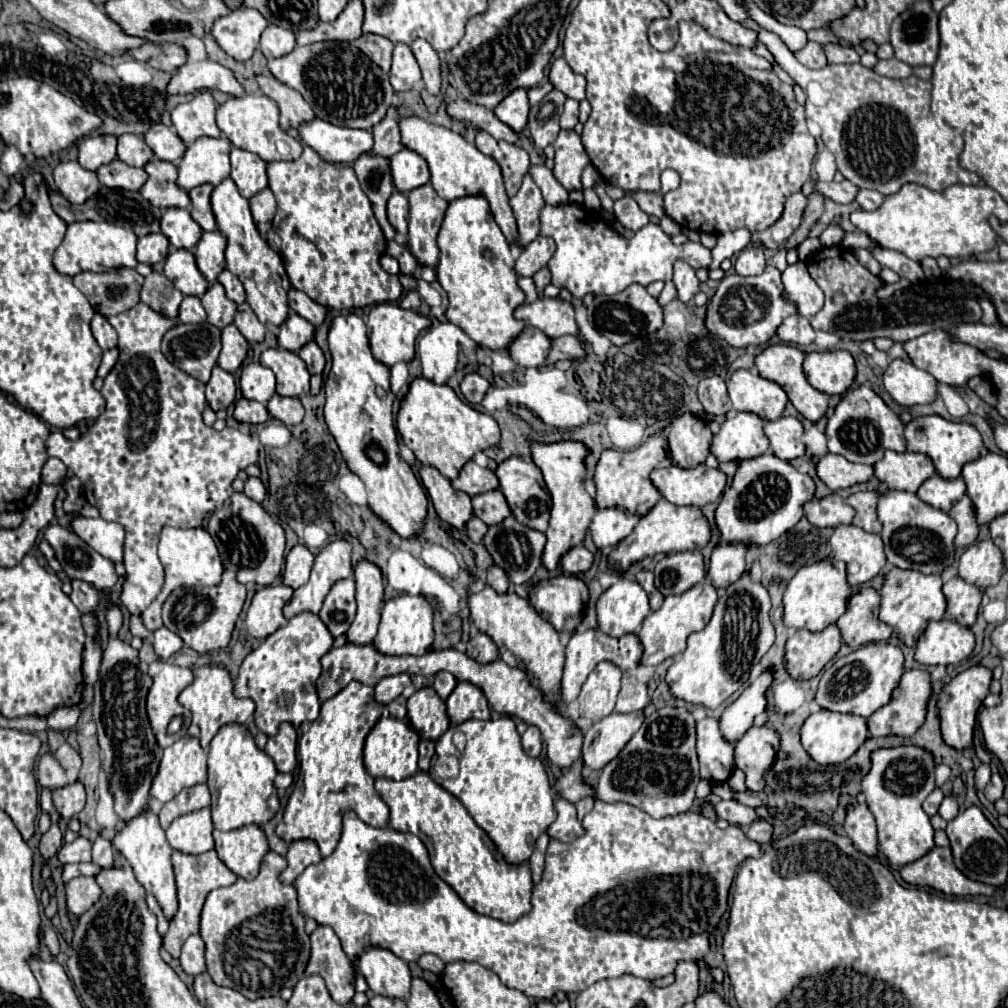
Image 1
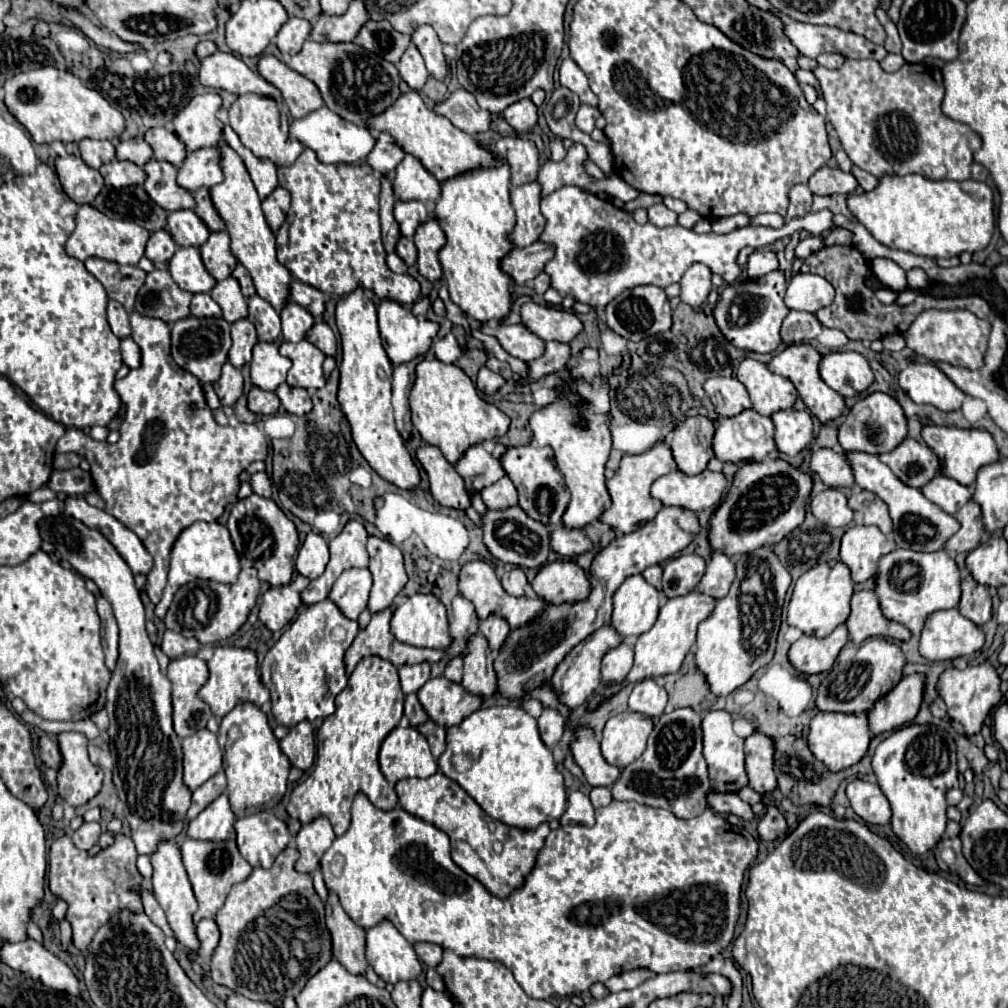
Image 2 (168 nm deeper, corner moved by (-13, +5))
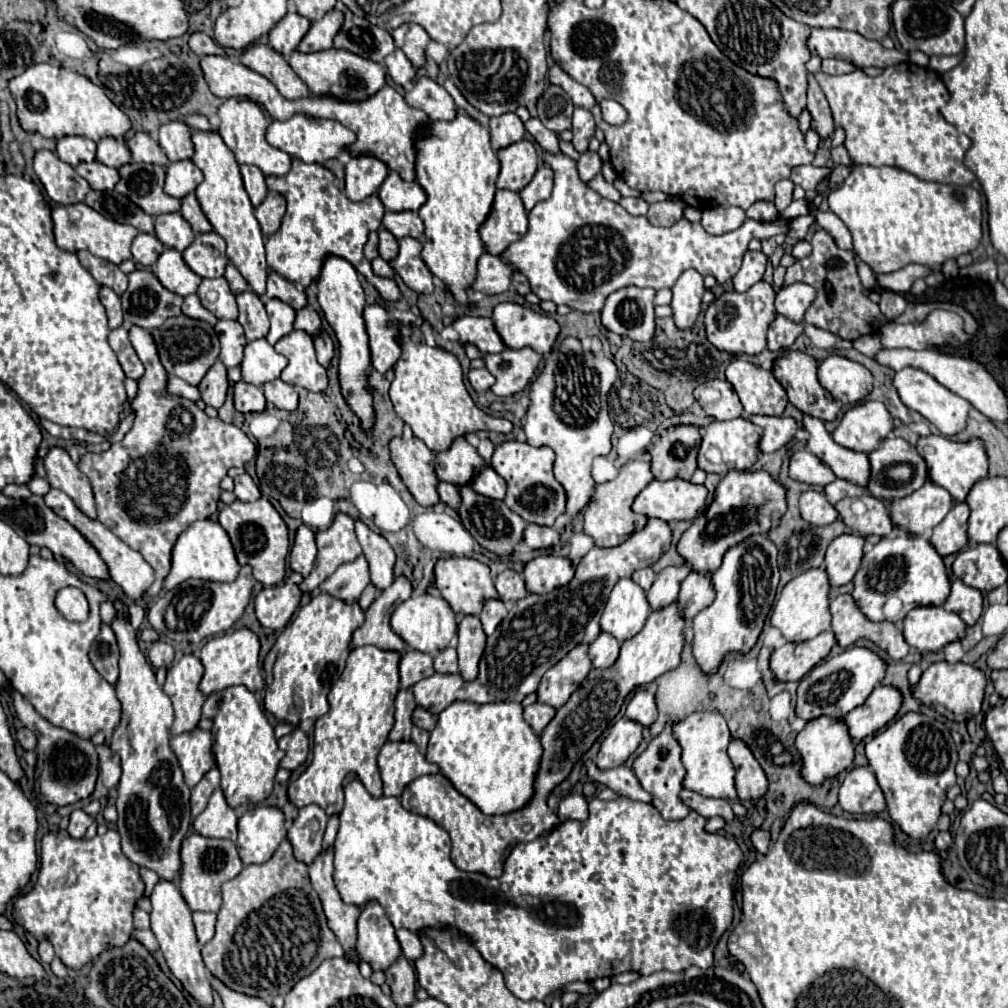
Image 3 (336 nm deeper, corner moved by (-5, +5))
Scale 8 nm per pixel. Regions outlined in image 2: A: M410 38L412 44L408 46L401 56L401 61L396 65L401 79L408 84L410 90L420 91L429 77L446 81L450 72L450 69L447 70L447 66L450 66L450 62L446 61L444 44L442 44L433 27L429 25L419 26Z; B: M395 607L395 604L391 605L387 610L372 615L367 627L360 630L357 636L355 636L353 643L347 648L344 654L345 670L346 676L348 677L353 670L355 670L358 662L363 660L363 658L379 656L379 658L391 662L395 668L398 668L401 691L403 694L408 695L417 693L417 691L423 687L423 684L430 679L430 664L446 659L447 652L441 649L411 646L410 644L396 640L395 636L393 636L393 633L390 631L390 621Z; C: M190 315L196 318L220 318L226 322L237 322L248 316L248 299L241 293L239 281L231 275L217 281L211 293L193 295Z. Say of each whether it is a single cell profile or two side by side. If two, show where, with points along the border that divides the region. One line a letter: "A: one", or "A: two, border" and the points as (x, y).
A: two, border (412, 44), (423, 58), (426, 70), (430, 76)
B: two, border (429, 664), (426, 661), (421, 661), (419, 663), (402, 665), (398, 669)
C: two, border (210, 293), (210, 297), (220, 307), (222, 316)

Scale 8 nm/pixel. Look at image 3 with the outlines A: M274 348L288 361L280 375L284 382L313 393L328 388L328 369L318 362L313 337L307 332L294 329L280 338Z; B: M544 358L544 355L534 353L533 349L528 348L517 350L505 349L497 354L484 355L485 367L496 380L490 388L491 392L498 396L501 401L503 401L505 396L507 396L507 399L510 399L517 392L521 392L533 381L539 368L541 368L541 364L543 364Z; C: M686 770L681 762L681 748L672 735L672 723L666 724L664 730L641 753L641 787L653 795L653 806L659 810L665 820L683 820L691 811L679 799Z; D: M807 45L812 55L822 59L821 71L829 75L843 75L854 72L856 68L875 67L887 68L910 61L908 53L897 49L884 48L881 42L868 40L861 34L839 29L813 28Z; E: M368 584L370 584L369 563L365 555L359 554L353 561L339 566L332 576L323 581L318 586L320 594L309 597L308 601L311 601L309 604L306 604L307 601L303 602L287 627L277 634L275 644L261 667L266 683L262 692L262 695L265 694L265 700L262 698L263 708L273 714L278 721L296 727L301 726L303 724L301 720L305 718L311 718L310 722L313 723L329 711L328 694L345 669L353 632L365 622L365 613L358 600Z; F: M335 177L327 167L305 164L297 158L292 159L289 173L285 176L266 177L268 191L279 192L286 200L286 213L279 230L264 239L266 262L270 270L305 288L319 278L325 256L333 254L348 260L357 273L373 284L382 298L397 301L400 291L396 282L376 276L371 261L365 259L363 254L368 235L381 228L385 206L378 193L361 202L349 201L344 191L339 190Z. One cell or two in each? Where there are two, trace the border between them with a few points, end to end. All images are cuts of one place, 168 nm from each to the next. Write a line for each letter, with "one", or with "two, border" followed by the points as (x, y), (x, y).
A: one
B: one
C: one
D: two, border (822, 59), (838, 57), (850, 61), (856, 67)
E: two, border (320, 592), (330, 593), (349, 603), (357, 601)
F: one

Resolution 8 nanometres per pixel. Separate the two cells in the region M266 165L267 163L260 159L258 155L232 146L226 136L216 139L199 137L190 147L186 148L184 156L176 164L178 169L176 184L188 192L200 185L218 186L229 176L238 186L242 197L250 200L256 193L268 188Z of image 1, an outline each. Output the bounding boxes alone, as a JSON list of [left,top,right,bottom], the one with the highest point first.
[[176,136,232,192],[229,146,268,200]]

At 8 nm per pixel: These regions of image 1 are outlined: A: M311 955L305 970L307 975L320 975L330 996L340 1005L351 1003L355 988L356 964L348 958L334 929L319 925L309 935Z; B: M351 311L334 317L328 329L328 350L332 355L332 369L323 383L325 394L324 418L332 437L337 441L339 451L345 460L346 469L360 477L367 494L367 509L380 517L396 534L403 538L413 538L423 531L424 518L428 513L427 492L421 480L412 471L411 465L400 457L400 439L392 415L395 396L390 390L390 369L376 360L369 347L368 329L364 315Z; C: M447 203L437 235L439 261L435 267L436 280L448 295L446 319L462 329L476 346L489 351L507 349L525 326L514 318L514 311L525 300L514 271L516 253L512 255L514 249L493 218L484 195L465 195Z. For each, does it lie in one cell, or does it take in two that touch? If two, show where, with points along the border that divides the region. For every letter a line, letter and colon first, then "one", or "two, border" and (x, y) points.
A: one
B: one
C: one

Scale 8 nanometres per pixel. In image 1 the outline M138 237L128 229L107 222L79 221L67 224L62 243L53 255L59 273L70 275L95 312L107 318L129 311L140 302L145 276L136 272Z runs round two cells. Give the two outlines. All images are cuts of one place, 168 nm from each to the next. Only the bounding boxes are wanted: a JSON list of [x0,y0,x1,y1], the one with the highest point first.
[[53,221,138,277],[73,268,145,318]]

